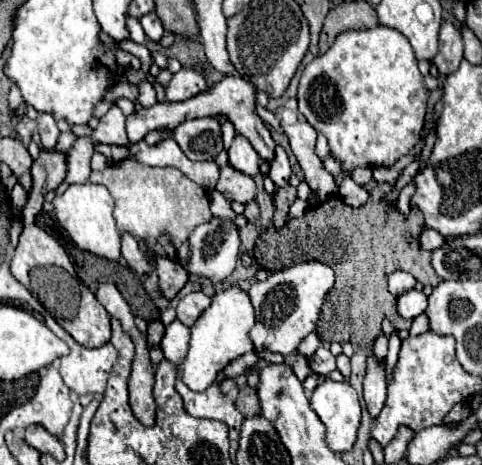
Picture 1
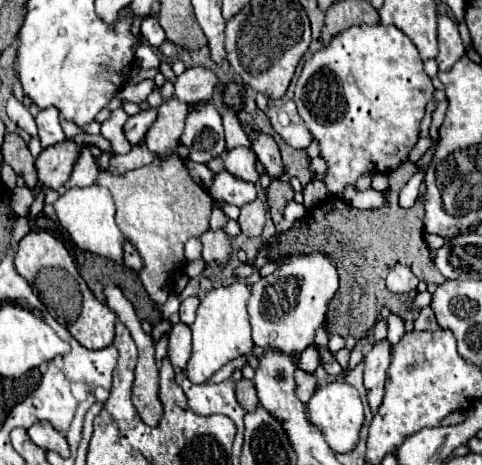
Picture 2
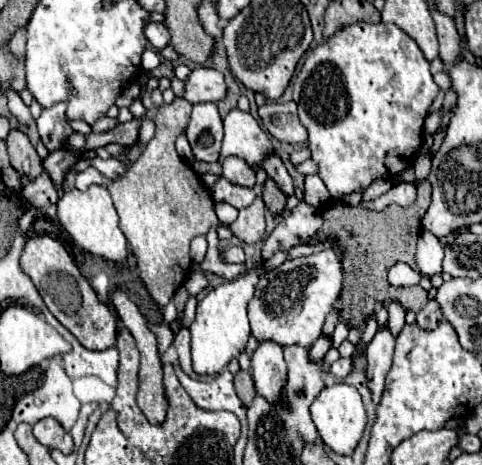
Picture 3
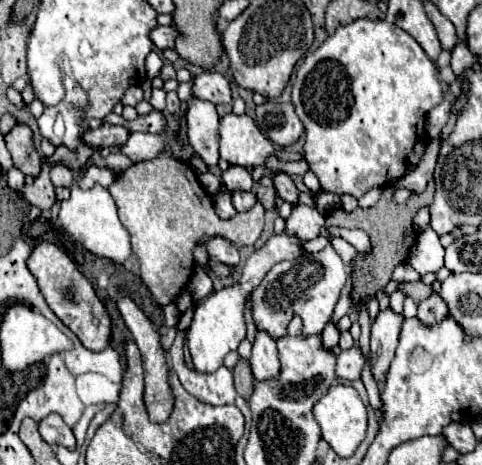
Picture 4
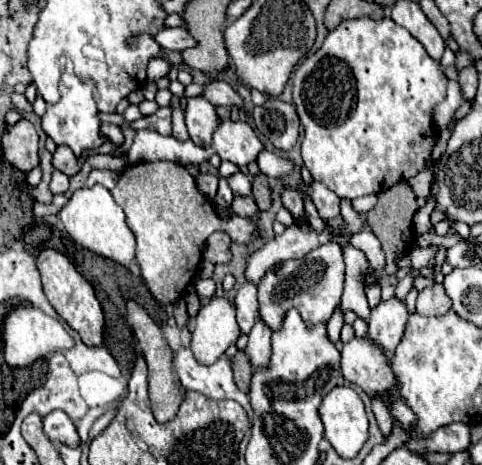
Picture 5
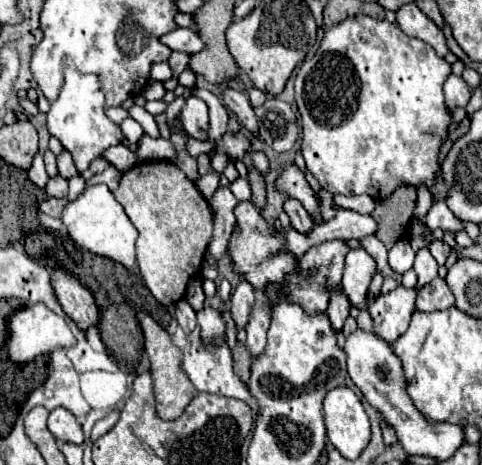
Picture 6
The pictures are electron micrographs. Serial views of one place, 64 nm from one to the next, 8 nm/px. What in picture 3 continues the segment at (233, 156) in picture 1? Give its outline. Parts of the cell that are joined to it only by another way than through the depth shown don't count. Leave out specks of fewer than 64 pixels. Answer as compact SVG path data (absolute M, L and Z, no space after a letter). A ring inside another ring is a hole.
M228 156L222 160L224 166L224 178L228 178L234 184L240 186L254 186L256 184L256 172L254 168L240 156Z

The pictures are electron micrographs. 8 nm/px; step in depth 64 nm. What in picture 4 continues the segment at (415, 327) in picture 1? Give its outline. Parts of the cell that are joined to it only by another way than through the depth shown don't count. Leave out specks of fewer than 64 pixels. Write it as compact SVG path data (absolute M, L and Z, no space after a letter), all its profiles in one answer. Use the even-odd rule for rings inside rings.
M432 294L424 302L418 304L418 320L422 324L438 324L448 316L448 308L438 294Z

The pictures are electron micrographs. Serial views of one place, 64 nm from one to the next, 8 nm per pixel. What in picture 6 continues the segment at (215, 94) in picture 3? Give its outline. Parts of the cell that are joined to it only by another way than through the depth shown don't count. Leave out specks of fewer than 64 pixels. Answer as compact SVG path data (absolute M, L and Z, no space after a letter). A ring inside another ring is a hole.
M222 88L222 98L224 98L224 106L232 112L236 112L238 120L252 132L258 132L258 120L254 116L254 110L250 106L250 100L246 94L232 90L232 88Z

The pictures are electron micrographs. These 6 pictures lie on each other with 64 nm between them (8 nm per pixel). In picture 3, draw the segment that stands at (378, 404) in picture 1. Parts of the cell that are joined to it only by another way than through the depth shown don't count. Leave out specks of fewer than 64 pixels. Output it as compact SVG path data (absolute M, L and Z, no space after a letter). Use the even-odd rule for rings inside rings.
M388 328L378 330L374 340L368 344L366 350L366 384L372 394L372 402L378 404L384 392L384 380L392 366L392 350L394 350L394 336Z

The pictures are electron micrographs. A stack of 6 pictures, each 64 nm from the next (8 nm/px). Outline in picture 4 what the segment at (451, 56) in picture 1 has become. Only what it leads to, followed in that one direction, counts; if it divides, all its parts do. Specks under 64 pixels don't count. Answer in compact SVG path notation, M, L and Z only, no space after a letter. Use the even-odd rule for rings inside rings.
M424 2L424 8L426 8L428 18L430 18L432 24L436 26L436 32L438 32L438 38L440 38L440 44L442 44L442 50L452 52L454 46L456 46L456 42L458 42L454 24L452 24L446 16L442 16L432 2Z

